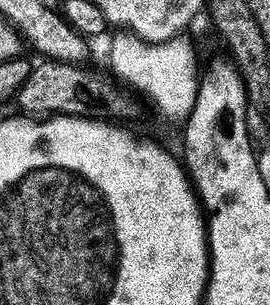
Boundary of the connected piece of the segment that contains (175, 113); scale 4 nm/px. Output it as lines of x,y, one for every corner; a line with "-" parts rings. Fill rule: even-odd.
133,34
118,36
110,48
109,71
123,85
135,88
142,96
147,96
154,103
154,108
166,120
181,125
189,120
196,106
200,68
198,56
186,38
170,40
167,44
147,44

